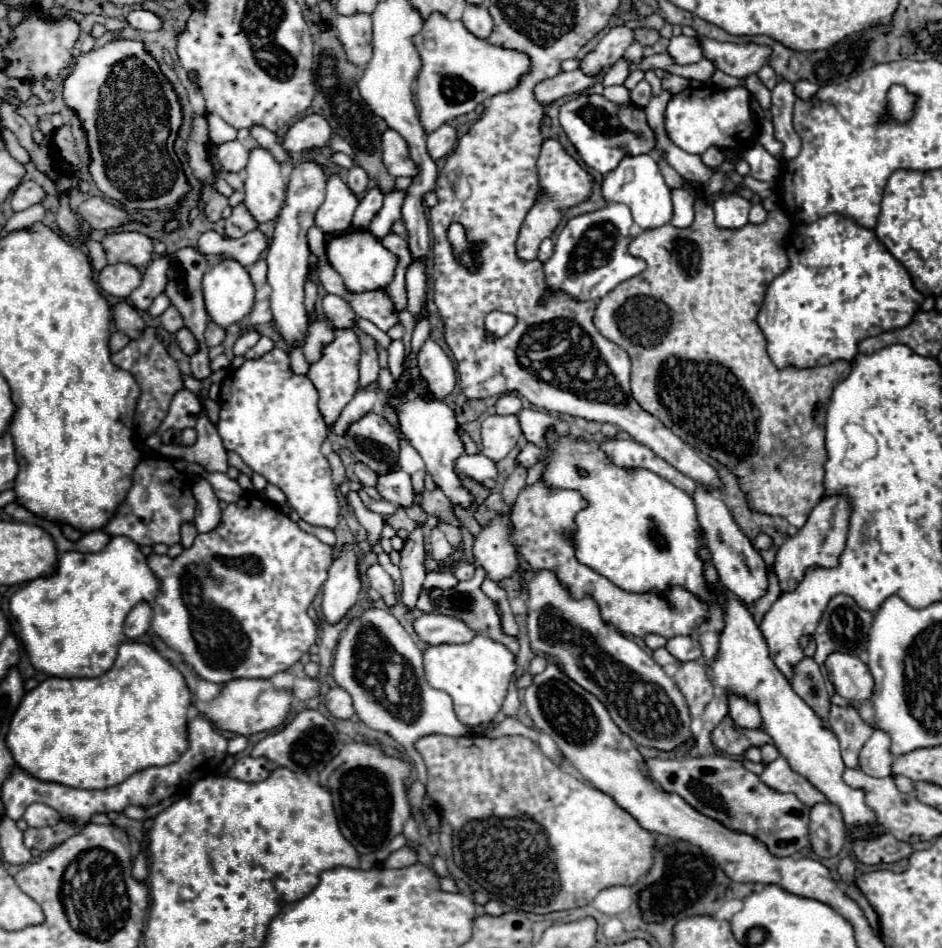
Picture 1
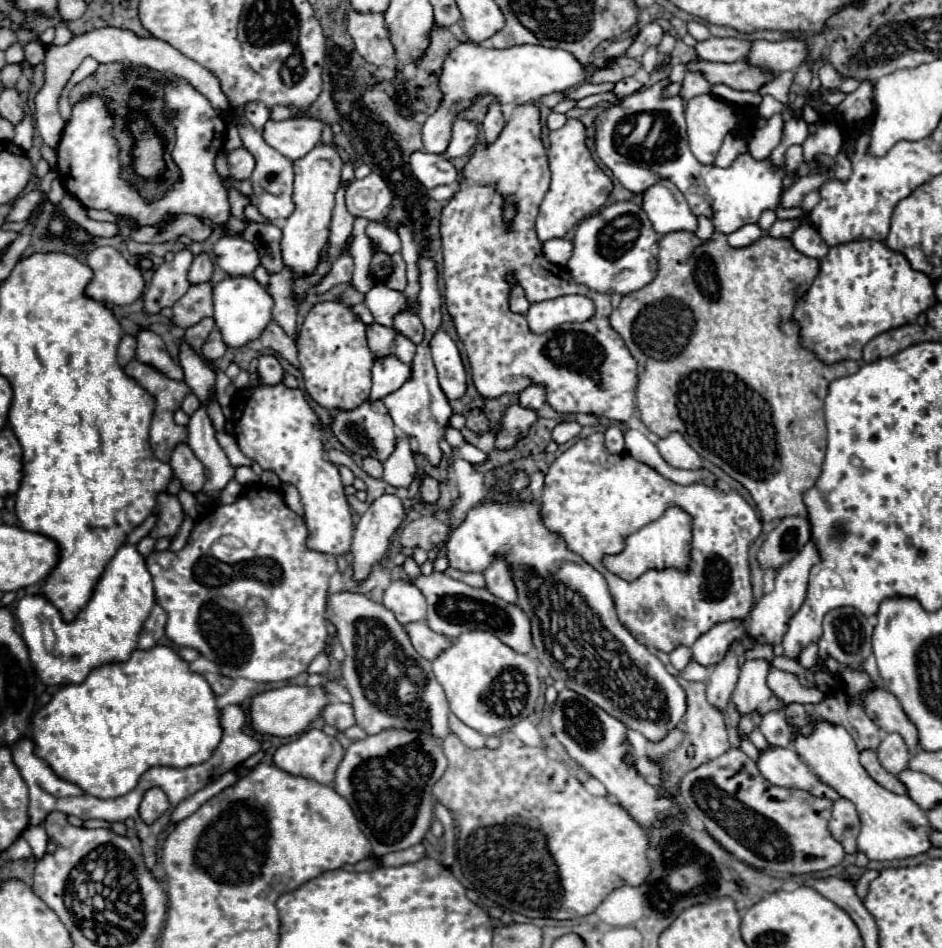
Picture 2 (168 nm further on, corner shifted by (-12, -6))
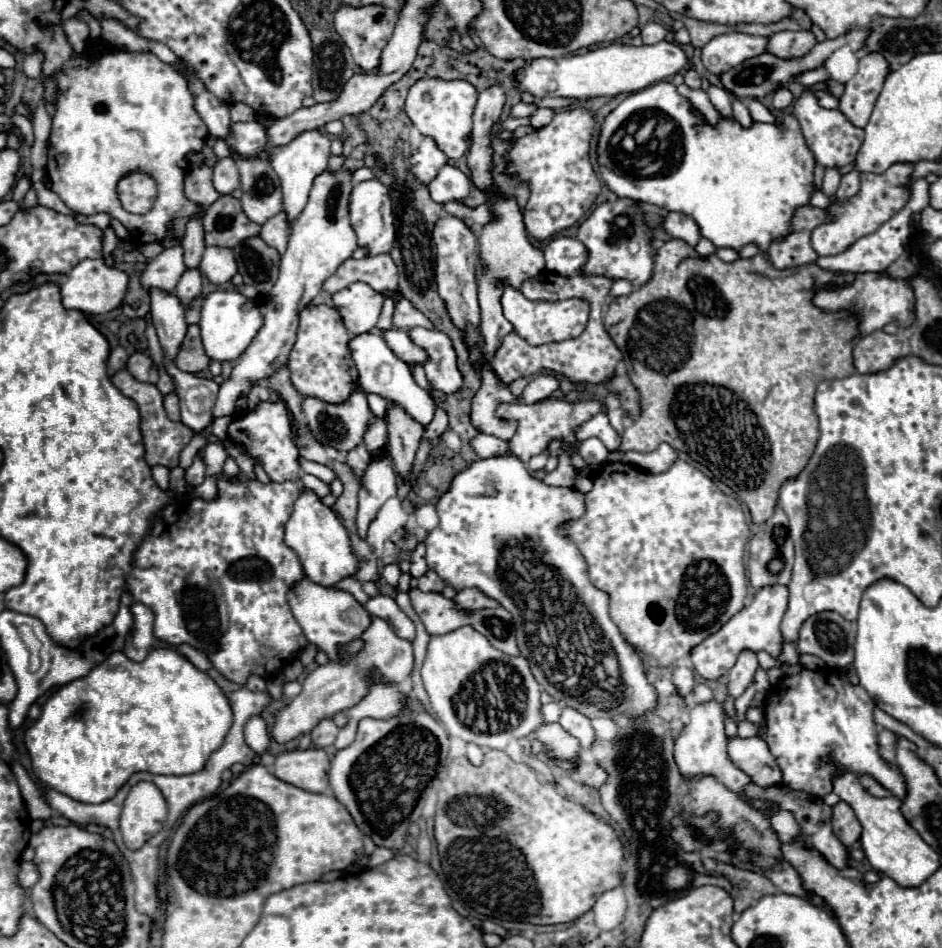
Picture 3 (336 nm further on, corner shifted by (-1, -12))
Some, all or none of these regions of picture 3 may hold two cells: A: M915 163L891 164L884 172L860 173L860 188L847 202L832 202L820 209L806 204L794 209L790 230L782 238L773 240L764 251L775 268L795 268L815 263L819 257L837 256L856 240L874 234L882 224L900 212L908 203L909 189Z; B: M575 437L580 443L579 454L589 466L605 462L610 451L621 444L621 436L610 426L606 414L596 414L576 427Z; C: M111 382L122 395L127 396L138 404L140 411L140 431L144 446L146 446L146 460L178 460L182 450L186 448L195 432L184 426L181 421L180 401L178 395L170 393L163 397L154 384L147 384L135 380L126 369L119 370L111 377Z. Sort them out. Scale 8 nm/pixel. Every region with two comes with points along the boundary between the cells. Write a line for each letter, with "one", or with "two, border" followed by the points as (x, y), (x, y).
A: two, border (824, 209), (823, 211), (829, 219), (820, 223), (810, 233), (811, 248), (819, 256)
B: two, border (579, 442), (588, 437), (596, 436), (610, 450)
C: two, border (163, 397), (162, 403), (167, 417), (171, 421), (180, 421)

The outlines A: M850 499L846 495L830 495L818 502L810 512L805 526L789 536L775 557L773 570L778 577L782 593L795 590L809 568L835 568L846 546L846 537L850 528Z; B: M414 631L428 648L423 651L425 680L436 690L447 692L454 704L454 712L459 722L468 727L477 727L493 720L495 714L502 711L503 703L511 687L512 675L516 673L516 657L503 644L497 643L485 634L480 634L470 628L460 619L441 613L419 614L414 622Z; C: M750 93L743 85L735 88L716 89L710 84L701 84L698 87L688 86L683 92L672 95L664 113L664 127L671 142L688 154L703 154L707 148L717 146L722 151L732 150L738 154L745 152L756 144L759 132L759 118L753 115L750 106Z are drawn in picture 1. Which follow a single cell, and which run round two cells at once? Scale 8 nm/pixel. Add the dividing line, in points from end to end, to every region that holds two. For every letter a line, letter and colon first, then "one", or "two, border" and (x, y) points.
A: one
B: two, border (477, 632), (468, 642), (429, 645)
C: one

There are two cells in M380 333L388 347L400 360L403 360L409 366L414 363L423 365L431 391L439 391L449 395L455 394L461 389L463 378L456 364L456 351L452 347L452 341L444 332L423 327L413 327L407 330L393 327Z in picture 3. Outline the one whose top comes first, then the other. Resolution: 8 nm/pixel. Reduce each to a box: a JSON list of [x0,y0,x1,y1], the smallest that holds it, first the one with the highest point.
[[381,328,428,366],[406,327,463,395]]

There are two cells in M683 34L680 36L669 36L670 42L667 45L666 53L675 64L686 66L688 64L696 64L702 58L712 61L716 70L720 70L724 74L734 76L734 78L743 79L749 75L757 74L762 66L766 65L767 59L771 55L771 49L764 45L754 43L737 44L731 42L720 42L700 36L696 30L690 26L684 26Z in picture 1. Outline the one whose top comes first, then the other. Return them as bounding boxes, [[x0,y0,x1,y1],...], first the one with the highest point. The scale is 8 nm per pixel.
[[682,26,771,79],[666,34,704,66]]

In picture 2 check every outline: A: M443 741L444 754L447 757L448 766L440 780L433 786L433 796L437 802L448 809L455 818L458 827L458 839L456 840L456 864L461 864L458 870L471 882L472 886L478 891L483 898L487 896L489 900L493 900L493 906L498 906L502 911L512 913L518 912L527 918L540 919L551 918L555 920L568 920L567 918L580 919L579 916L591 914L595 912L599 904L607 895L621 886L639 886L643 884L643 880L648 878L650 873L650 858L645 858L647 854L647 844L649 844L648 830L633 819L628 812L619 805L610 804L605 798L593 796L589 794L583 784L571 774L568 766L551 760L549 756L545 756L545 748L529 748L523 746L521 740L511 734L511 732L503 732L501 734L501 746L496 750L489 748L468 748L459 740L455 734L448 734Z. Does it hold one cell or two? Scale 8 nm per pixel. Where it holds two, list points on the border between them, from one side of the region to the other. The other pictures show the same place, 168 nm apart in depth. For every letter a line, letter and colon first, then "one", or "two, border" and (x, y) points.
A: one

